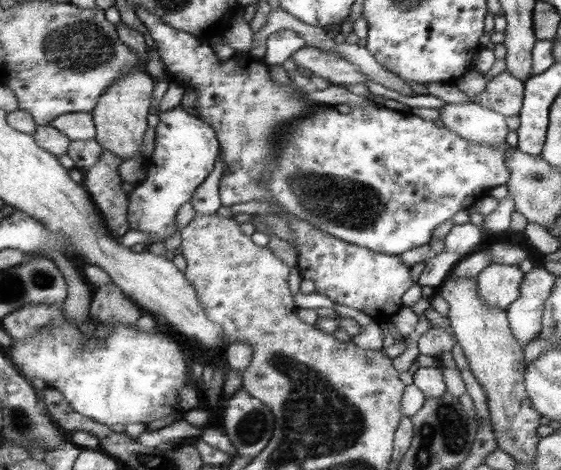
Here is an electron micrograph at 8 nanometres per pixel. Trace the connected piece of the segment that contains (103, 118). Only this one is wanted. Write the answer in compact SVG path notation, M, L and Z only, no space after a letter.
M136 72L119 77L101 96L97 107L91 113L97 131L95 140L100 147L110 153L117 154L122 161L140 157L144 147L144 136L147 125L148 111L152 107L152 89L154 79L148 73Z

